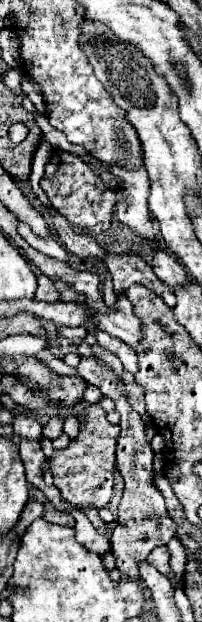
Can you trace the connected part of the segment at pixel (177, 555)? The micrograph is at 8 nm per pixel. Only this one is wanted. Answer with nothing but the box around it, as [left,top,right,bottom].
[166,538,186,580]

